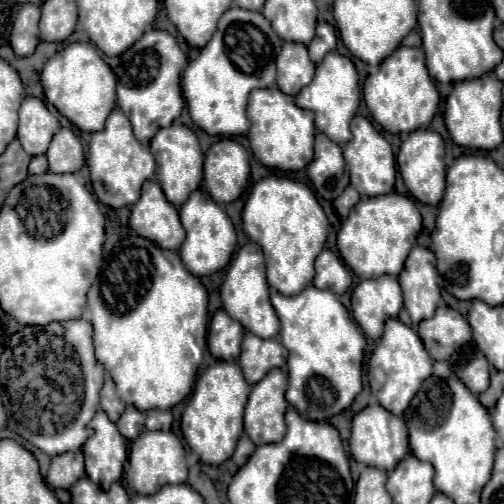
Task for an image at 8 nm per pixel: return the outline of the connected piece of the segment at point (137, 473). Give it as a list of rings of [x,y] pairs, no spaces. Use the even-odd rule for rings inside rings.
[[[144,432],[140,440],[132,442],[130,468],[126,472],[128,486],[138,494],[156,494],[164,484],[182,484],[188,478],[184,446],[172,432]]]

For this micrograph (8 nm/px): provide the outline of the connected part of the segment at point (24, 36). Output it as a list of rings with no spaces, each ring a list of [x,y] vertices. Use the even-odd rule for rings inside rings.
[[[22,4],[10,34],[10,46],[16,56],[30,56],[36,50],[40,42],[38,22],[40,22],[40,8],[34,4]]]

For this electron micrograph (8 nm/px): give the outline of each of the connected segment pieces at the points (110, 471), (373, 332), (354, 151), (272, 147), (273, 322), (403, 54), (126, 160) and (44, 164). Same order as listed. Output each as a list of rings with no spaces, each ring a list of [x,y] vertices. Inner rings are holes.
[[[98,410],[94,414],[94,418],[90,420],[88,428],[94,430],[94,434],[86,440],[86,444],[82,446],[82,452],[84,452],[84,458],[86,458],[86,474],[88,478],[98,484],[100,488],[108,490],[112,482],[120,480],[122,478],[122,472],[124,472],[124,462],[128,458],[128,450],[126,450],[126,440],[120,436],[118,428],[114,422],[108,420],[106,412],[104,410]]]
[[[380,276],[372,280],[360,280],[352,292],[352,314],[366,336],[380,340],[384,324],[390,318],[398,318],[402,310],[402,292],[398,278]]]
[[[360,114],[352,118],[350,128],[352,128],[352,140],[344,144],[344,160],[350,170],[350,184],[360,192],[360,196],[380,196],[392,192],[396,182],[396,162],[392,146],[372,126],[372,122]]]
[[[276,86],[264,90],[252,90],[248,96],[248,120],[252,122],[248,140],[252,154],[268,168],[284,172],[302,170],[314,160],[314,120],[312,112],[304,112],[296,106],[292,96],[284,96]]]
[[[254,242],[244,244],[236,258],[230,262],[226,278],[220,286],[220,296],[224,310],[244,324],[244,328],[260,338],[276,338],[280,332],[280,320],[276,316],[276,310],[272,308],[268,300],[268,282],[266,282],[266,266],[264,266],[264,254],[262,248]]]
[[[400,46],[392,52],[392,56],[380,64],[380,70],[366,78],[362,94],[372,118],[390,134],[412,132],[428,126],[440,104],[440,94],[426,70],[422,48]]]
[[[120,108],[112,110],[112,114],[106,120],[104,130],[94,132],[92,140],[88,144],[88,158],[86,164],[90,168],[90,178],[92,178],[92,188],[98,196],[100,202],[120,208],[120,206],[132,206],[140,198],[140,188],[142,184],[154,176],[156,172],[156,162],[148,146],[140,144],[134,134],[132,134],[132,124],[120,112]]]
[[[34,156],[30,166],[28,166],[28,172],[30,174],[44,174],[48,170],[48,160],[46,156]]]

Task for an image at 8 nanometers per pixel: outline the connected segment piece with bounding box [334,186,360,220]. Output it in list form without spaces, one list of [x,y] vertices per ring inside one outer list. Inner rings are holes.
[[[348,186],[348,188],[334,200],[334,208],[336,208],[338,216],[340,216],[342,220],[346,220],[348,214],[350,214],[350,210],[352,210],[352,206],[354,206],[358,200],[360,200],[358,192],[356,192],[352,186]]]

